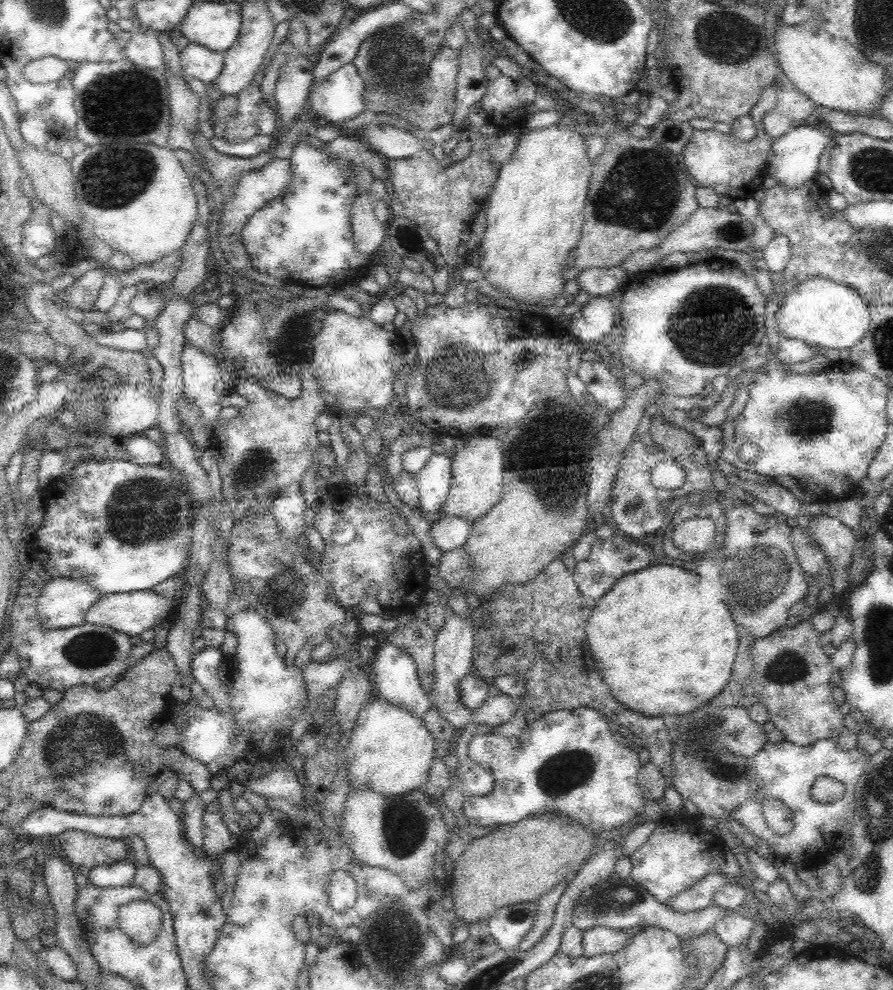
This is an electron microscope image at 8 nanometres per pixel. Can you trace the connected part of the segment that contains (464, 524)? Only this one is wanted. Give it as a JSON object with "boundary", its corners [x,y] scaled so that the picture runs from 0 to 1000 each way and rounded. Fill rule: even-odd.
{"boundary":[[[492,520],[482,530],[480,543],[495,559],[518,554],[527,535],[527,527],[515,521]]]}

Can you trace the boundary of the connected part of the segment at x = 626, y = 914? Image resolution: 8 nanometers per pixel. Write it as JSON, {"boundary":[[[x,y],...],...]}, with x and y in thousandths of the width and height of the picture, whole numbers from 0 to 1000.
{"boundary":[[[686,881],[677,890],[653,897],[639,923],[642,933],[649,939],[656,939],[667,934],[697,939],[712,937],[712,935],[737,936],[746,941],[758,943],[763,949],[770,949],[770,947],[777,947],[798,937],[802,929],[816,921],[815,918],[809,918],[800,912],[783,920],[759,921],[753,919],[748,914],[737,911],[727,899],[719,899],[719,895],[710,893],[710,895],[702,896],[701,893],[703,893],[701,889]]]}

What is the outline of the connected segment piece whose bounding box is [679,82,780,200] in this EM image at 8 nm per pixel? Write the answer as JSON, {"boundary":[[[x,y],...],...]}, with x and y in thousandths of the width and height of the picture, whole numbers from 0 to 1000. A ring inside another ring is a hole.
{"boundary":[[[869,83],[858,87],[853,99],[847,107],[847,129],[849,135],[839,142],[830,142],[820,134],[807,134],[800,130],[776,131],[776,136],[761,155],[763,167],[781,189],[793,189],[806,198],[816,198],[820,201],[832,201],[844,198],[844,195],[854,189],[854,183],[861,178],[859,172],[860,154],[866,140],[853,129],[853,119],[869,108],[873,85]]]}

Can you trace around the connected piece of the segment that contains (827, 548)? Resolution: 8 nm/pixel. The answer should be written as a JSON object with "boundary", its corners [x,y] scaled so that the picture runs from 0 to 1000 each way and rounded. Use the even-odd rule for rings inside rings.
{"boundary":[[[923,519],[910,522],[905,533],[907,541],[932,570],[932,593],[934,596],[947,596],[953,589],[951,570],[960,549],[956,535]]]}

